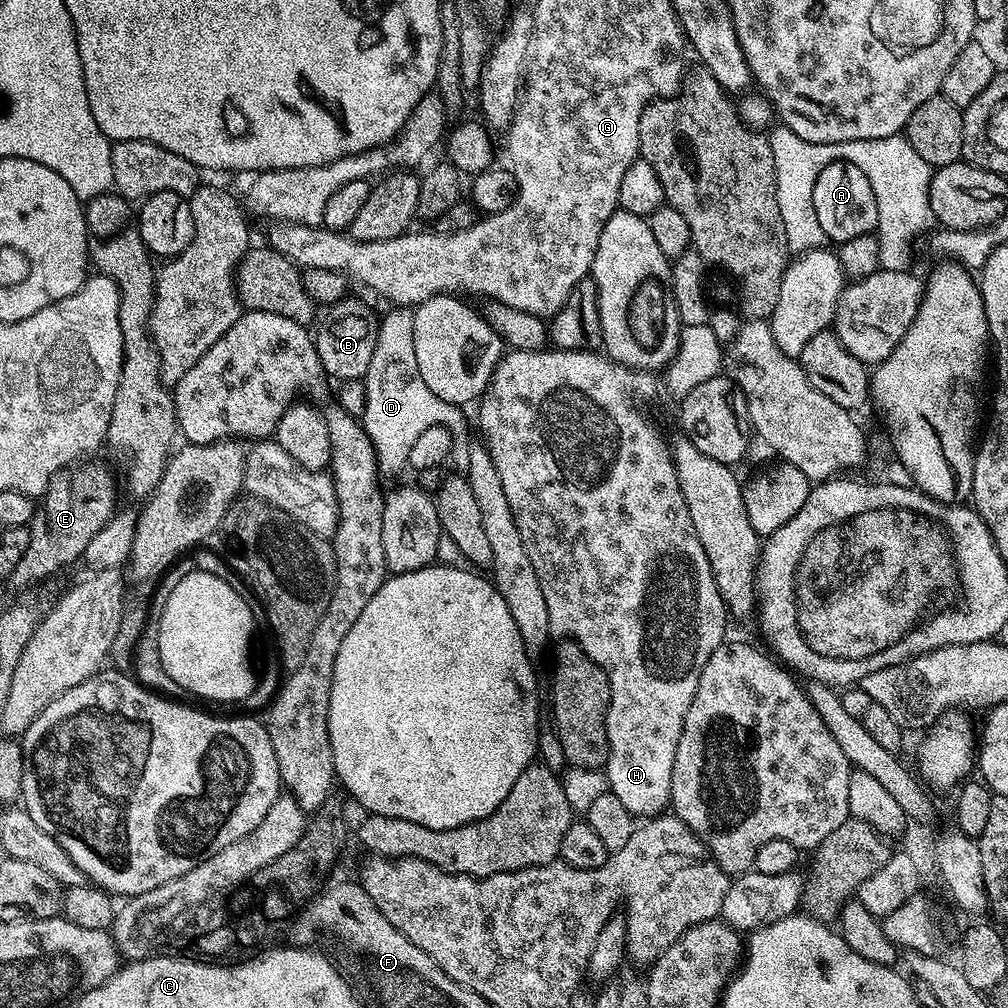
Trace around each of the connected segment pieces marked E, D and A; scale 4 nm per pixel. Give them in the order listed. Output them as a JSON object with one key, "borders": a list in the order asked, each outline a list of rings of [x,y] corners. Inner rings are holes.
{"borders":[[[[88,464],[81,472],[74,473],[72,480],[66,477],[61,474],[48,485],[33,511],[28,528],[30,546],[26,546],[26,554],[18,558],[18,566],[14,566],[7,578],[7,587],[26,588],[62,571],[67,564],[79,561],[90,538],[117,515],[116,488],[112,485],[111,474],[102,465]]],[[[396,306],[392,312],[383,313],[380,329],[376,332],[376,345],[370,360],[369,370],[363,376],[366,390],[366,410],[362,423],[370,442],[376,451],[376,461],[381,477],[396,476],[408,468],[408,451],[414,446],[422,430],[441,424],[452,431],[453,441],[458,442],[460,468],[466,470],[470,464],[471,438],[468,436],[468,424],[460,420],[459,411],[453,405],[444,404],[438,394],[430,394],[430,386],[422,382],[418,374],[418,358],[414,358],[414,318],[413,309],[408,306]]],[[[835,160],[828,164],[822,174],[818,174],[818,182],[814,182],[814,214],[818,218],[818,229],[825,237],[839,246],[850,238],[858,238],[867,232],[875,233],[878,222],[878,202],[874,198],[874,190],[870,186],[870,178],[845,160]]]]}

